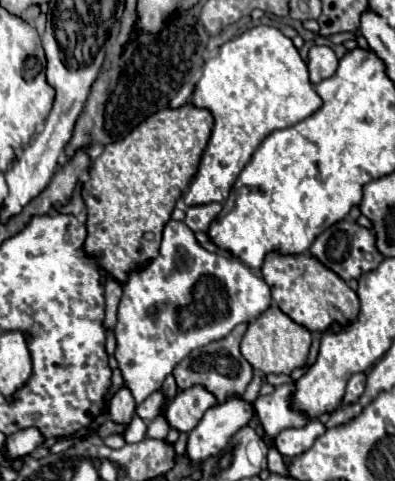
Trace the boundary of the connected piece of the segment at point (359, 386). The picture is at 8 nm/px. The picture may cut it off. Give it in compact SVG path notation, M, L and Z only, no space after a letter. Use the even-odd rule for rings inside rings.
M355 374L351 380L349 380L349 384L347 384L347 392L345 392L345 396L343 396L343 404L351 404L351 402L355 402L361 394L363 394L363 390L365 390L365 374Z

